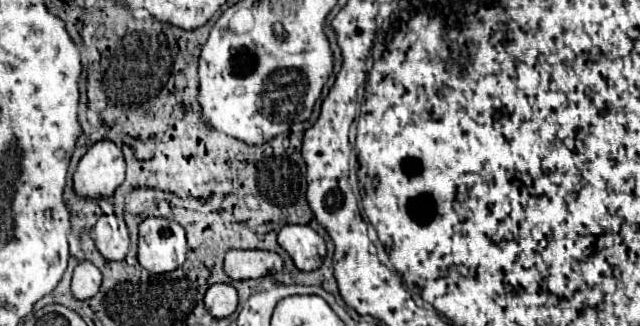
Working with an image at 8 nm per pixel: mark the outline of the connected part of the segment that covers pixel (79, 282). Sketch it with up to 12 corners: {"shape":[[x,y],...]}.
{"shape":[[79,262],[71,292],[87,300],[99,292],[101,272],[91,262]]}

